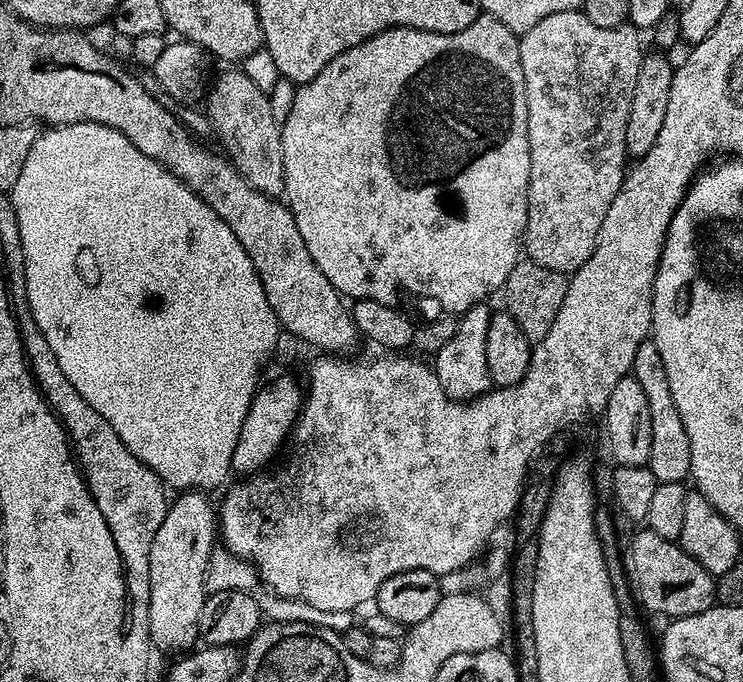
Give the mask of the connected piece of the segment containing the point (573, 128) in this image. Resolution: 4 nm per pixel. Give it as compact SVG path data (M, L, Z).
M582 10L550 14L550 18L542 18L542 22L534 22L530 30L520 36L520 61L522 74L526 82L526 126L530 138L530 182L528 183L528 221L524 231L523 251L527 259L538 266L546 266L546 270L554 270L571 274L579 270L594 254L594 246L598 242L598 230L602 230L602 222L606 219L606 210L610 210L610 202L614 202L614 194L622 186L626 175L624 163L630 160L626 150L626 118L630 118L630 98L634 98L634 86L638 82L640 63L644 61L645 49L640 49L641 33L625 22L614 26L594 26L590 18Z

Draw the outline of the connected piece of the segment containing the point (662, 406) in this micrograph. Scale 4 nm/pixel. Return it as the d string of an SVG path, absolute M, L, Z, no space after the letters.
M651 338L638 346L630 374L641 384L650 405L650 458L646 466L654 474L657 484L687 481L690 476L690 438L686 434L686 426L682 426L678 406L674 406L674 397L670 395L670 381L666 379L662 354L658 354L658 346Z

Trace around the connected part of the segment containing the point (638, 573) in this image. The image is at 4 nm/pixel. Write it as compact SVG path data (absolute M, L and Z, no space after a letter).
M641 530L623 549L626 578L637 605L645 613L657 612L667 618L698 614L713 607L716 600L716 581L697 560L674 540Z

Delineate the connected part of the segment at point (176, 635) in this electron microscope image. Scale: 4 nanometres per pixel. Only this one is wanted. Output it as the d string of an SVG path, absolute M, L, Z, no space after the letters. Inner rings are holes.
M184 490L179 493L180 496L171 501L166 510L166 518L162 518L162 526L158 526L158 534L154 534L154 542L150 546L150 610L148 611L148 639L153 649L161 648L164 652L183 653L185 650L191 649L197 643L198 633L200 631L200 615L202 614L202 606L206 599L204 590L204 579L206 578L206 570L210 562L210 554L214 545L218 540L218 512L207 500L205 493L200 490Z

